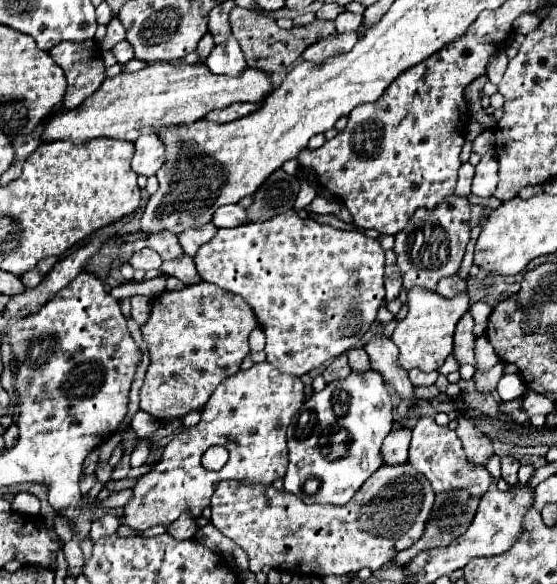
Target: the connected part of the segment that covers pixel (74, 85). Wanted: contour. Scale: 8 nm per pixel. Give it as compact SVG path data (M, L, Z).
M94 40L62 42L50 50L50 56L68 80L64 108L80 106L106 78L102 50Z

